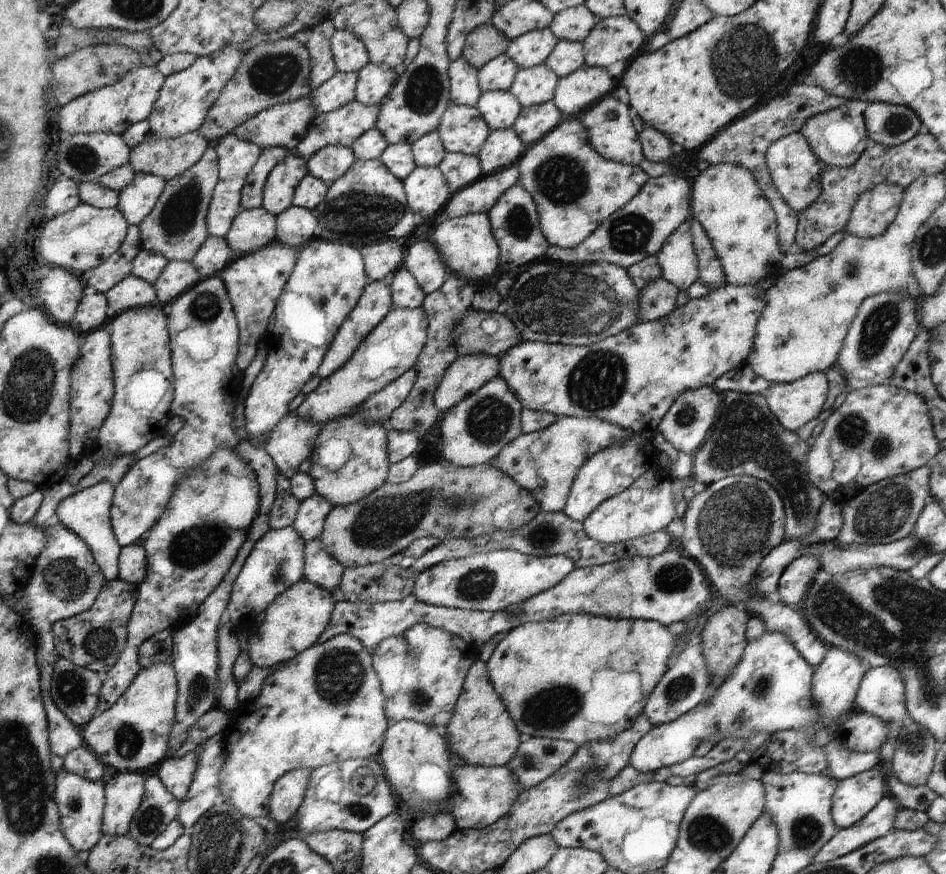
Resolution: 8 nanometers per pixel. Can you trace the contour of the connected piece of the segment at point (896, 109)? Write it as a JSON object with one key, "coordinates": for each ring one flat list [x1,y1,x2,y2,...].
{"coordinates":[[871,102,865,105,862,112,870,142,886,148,914,138,923,123,920,114,909,106]]}

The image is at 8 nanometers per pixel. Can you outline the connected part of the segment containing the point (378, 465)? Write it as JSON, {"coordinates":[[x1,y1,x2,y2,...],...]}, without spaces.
{"coordinates":[[354,411,350,416,341,416,325,423,319,434,344,438,352,448,352,456,340,470,326,470,326,468,312,463,309,475,314,481,316,493,328,500,333,507,348,506,360,502,361,498,366,498,386,483,391,465,388,462,388,451,386,450,388,429,388,426,382,426,378,422,366,422,360,414]]}

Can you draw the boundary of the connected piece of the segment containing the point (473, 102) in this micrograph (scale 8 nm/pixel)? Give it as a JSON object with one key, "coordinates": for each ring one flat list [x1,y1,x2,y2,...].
{"coordinates":[[464,57,453,60,449,66,450,96,457,105,476,107,482,94,478,80,479,69]]}

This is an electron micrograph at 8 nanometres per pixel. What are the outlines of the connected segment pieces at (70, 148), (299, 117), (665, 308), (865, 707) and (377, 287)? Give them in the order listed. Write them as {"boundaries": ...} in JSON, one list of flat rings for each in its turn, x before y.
{"boundaries":[[[96,132,63,137,58,148,58,169,74,182,98,182,99,178,122,165,129,164,130,148,119,134]],[[306,96,306,98,294,100,294,102,280,103,259,112,250,120,236,126,231,134,234,134,240,140,253,142,261,149,280,147,286,148,286,150,295,150,306,136,312,118,316,118,316,110,314,110,314,104,311,104,311,96]],[[664,278,638,290,638,322,652,322,668,316,677,307,679,289]],[[893,666,872,667,862,677,855,705,865,713,888,722,895,731,908,721,902,674]],[[371,281,364,287,364,292,359,298,356,306,352,308,352,312,348,315,348,318,340,325,337,330,336,336,332,341,332,344,328,346,324,360,318,368,317,376,324,380,331,374,334,374,341,366,344,366,345,362,348,362,348,358,354,354,354,351,360,343,384,320,384,316,388,314,392,309,393,300,391,294,391,286,388,281]]]}

